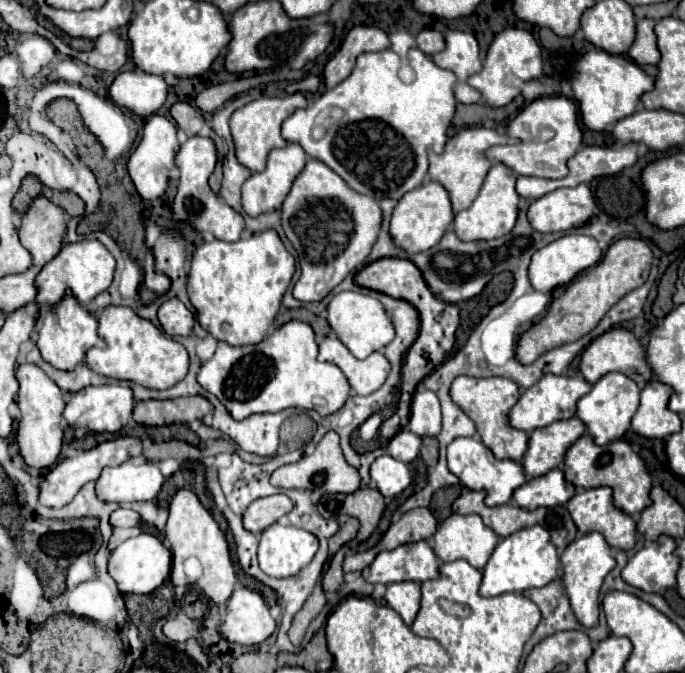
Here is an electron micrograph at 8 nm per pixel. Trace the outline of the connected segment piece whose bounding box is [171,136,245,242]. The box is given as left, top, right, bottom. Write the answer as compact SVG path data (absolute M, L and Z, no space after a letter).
M195 136L195 138L185 140L179 146L179 150L175 154L175 166L181 172L181 180L179 180L177 194L175 194L173 206L171 206L173 224L189 224L197 232L211 232L217 240L235 242L241 238L241 232L245 230L245 222L239 212L229 208L225 202L221 202L209 188L207 180L209 180L215 164L217 164L217 150L215 150L215 144L211 138Z

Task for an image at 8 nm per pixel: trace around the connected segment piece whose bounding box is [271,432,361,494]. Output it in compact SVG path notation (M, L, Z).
M327 432L311 456L303 456L295 464L285 464L285 466L277 468L271 474L271 484L279 486L279 488L299 488L299 490L315 490L315 488L323 486L325 492L351 494L359 488L361 476L353 466L349 466L345 462L341 446L339 446L339 436L335 432Z

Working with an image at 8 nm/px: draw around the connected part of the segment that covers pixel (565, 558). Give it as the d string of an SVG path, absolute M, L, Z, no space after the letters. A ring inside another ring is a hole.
M589 532L583 536L577 536L561 554L563 564L563 586L567 596L571 594L571 608L575 612L575 618L581 626L593 628L597 626L599 618L599 588L605 580L605 576L615 568L615 558L611 554L611 546L605 542L605 538L599 532Z

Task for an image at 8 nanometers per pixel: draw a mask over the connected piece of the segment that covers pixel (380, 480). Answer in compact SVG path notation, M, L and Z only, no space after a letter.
M383 454L371 464L371 480L383 496L393 498L411 484L411 474L407 464Z

